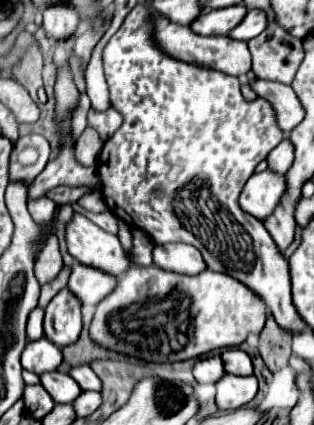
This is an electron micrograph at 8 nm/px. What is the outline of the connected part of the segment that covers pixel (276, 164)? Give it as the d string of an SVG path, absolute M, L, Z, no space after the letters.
M282 140L282 142L268 154L268 158L266 158L268 168L270 168L272 172L276 172L276 174L284 174L284 172L290 168L292 160L294 160L294 148L292 148L292 144L290 144L288 140Z

